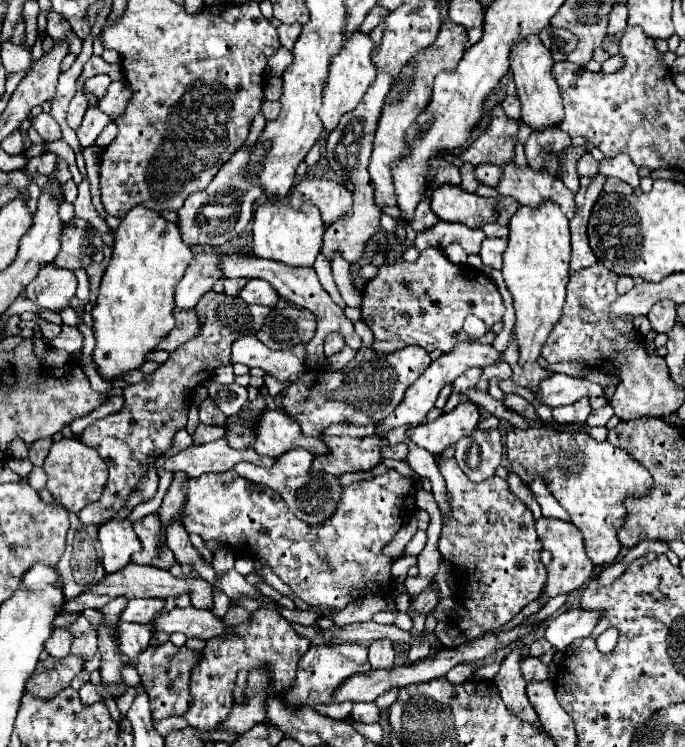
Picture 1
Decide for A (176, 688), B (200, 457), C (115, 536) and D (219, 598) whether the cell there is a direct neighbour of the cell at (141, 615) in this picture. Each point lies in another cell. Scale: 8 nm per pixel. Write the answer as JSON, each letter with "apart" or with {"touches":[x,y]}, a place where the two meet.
{"A":"apart","B":"apart","C":"apart","D":"apart"}

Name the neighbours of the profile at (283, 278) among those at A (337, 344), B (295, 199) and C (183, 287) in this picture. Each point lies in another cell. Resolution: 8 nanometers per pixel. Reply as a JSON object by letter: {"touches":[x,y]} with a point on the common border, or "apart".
{"A":{"touches":[327,335]},"B":"apart","C":{"touches":[219,266]}}

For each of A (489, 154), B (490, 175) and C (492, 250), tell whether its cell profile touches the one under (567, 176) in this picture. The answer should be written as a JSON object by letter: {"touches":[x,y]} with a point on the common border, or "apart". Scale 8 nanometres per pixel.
{"A":"apart","B":"apart","C":"apart"}

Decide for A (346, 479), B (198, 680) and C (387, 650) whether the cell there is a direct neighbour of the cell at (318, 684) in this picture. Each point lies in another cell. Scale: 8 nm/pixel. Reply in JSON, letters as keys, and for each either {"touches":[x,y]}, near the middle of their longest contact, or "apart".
{"A":"apart","B":{"touches":[295,672]},"C":{"touches":[367,656]}}

